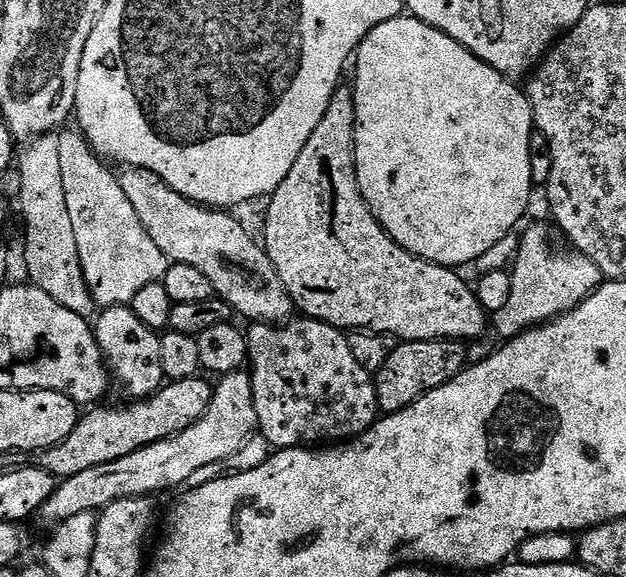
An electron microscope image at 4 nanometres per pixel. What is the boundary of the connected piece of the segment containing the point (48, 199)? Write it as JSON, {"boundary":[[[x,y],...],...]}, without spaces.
{"boundary":[[[59,133],[40,135],[27,141],[24,150],[19,151],[17,166],[22,172],[22,190],[19,192],[18,205],[24,220],[24,264],[28,272],[29,283],[46,292],[52,299],[57,300],[64,308],[91,319],[96,312],[96,305],[89,294],[85,283],[85,274],[81,270],[78,257],[78,240],[75,239],[74,224],[71,223],[70,212],[67,211],[66,192],[63,191],[62,164],[59,163]]]}

